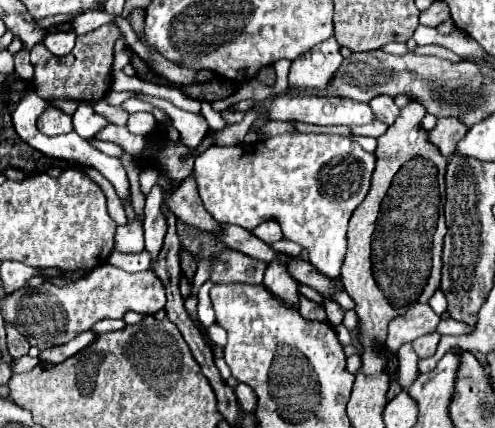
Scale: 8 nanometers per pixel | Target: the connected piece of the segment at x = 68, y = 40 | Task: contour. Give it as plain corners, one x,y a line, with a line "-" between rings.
52,32
44,40
44,46
54,54
54,56
66,56
74,48
76,34
74,32

